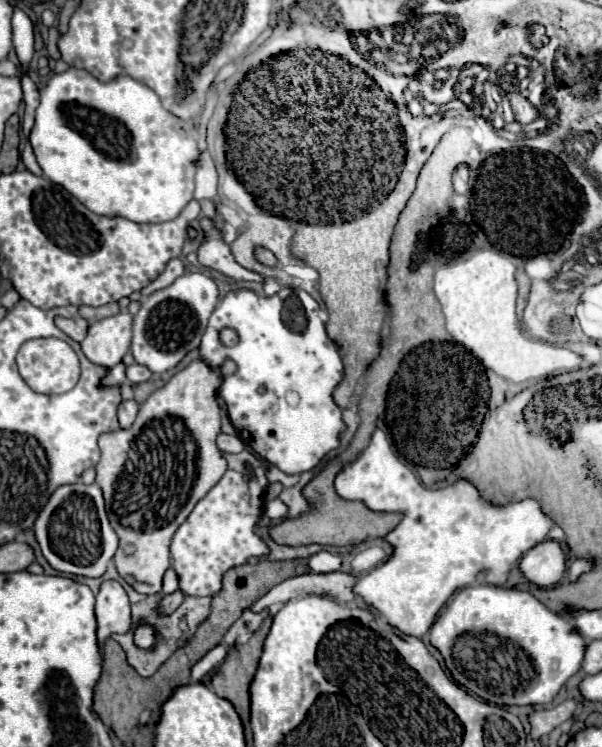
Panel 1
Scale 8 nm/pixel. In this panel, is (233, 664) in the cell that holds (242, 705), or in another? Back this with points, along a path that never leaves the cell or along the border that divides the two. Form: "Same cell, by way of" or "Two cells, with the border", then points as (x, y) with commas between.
Same cell, by way of (236, 685)

